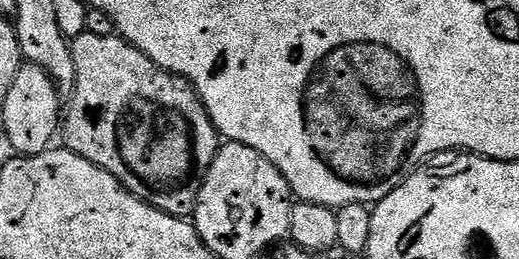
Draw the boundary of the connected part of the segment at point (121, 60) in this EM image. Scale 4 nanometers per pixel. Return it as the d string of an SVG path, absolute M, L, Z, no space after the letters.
M84 33L72 38L71 48L75 59L75 91L73 96L68 98L67 108L63 113L64 148L70 149L75 155L95 163L103 171L110 173L126 191L135 194L140 201L146 201L151 207L172 217L192 218L193 209L197 206L197 196L201 190L201 184L219 148L217 128L211 123L211 115L207 115L201 102L201 96L195 91L193 84L185 77L175 75L171 71L159 67L151 59L147 59L147 55L143 55L143 51L139 51L131 42L123 40L120 35L108 37L107 35Z

